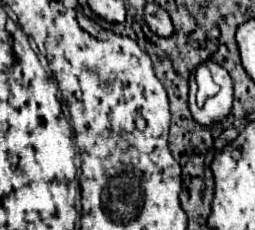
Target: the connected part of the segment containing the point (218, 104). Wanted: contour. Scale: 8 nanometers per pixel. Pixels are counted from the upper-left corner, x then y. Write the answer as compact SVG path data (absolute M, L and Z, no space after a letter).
M206 62L206 66L210 68L212 72L212 80L216 84L220 84L220 92L214 96L214 98L208 98L204 102L202 108L196 106L196 82L194 78L190 78L190 92L188 92L188 106L190 106L190 112L192 112L192 118L202 124L202 126L212 126L214 122L220 122L224 120L228 114L230 114L230 108L232 108L232 78L230 74L226 72L226 68L222 68L220 64L216 62Z

